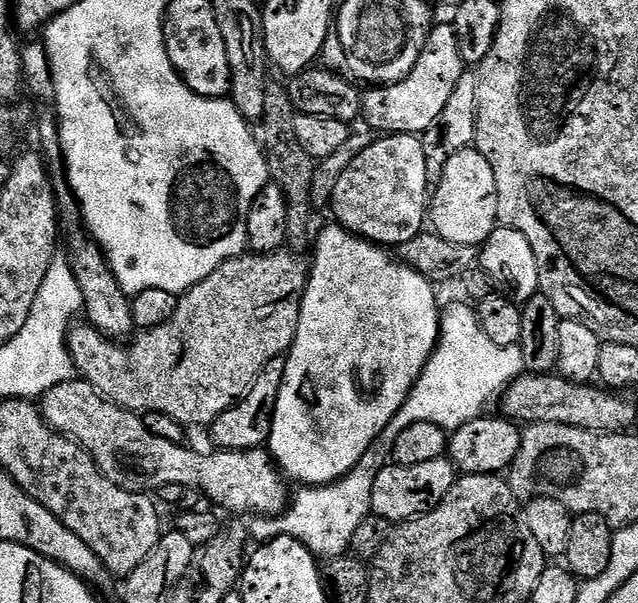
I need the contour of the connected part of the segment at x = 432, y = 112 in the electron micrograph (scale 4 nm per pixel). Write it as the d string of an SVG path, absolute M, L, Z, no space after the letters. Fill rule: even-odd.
M435 23L430 29L430 37L426 39L424 50L412 66L412 70L394 84L370 86L365 89L362 98L361 119L366 120L365 127L378 134L421 134L440 118L452 90L456 90L456 82L460 82L462 73L468 65L462 60L460 42L456 38L453 23Z

